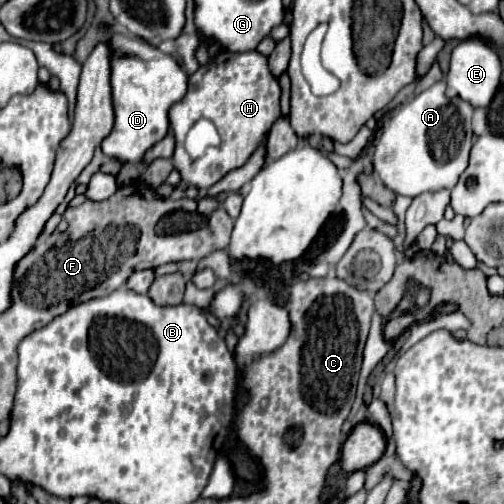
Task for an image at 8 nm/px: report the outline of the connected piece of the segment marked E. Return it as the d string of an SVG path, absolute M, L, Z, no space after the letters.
M468 38L462 40L454 50L452 50L452 58L450 58L450 70L446 74L446 96L448 98L462 98L466 102L470 102L474 108L478 106L488 106L498 84L500 84L500 56L496 54L496 50L486 44L480 38Z

